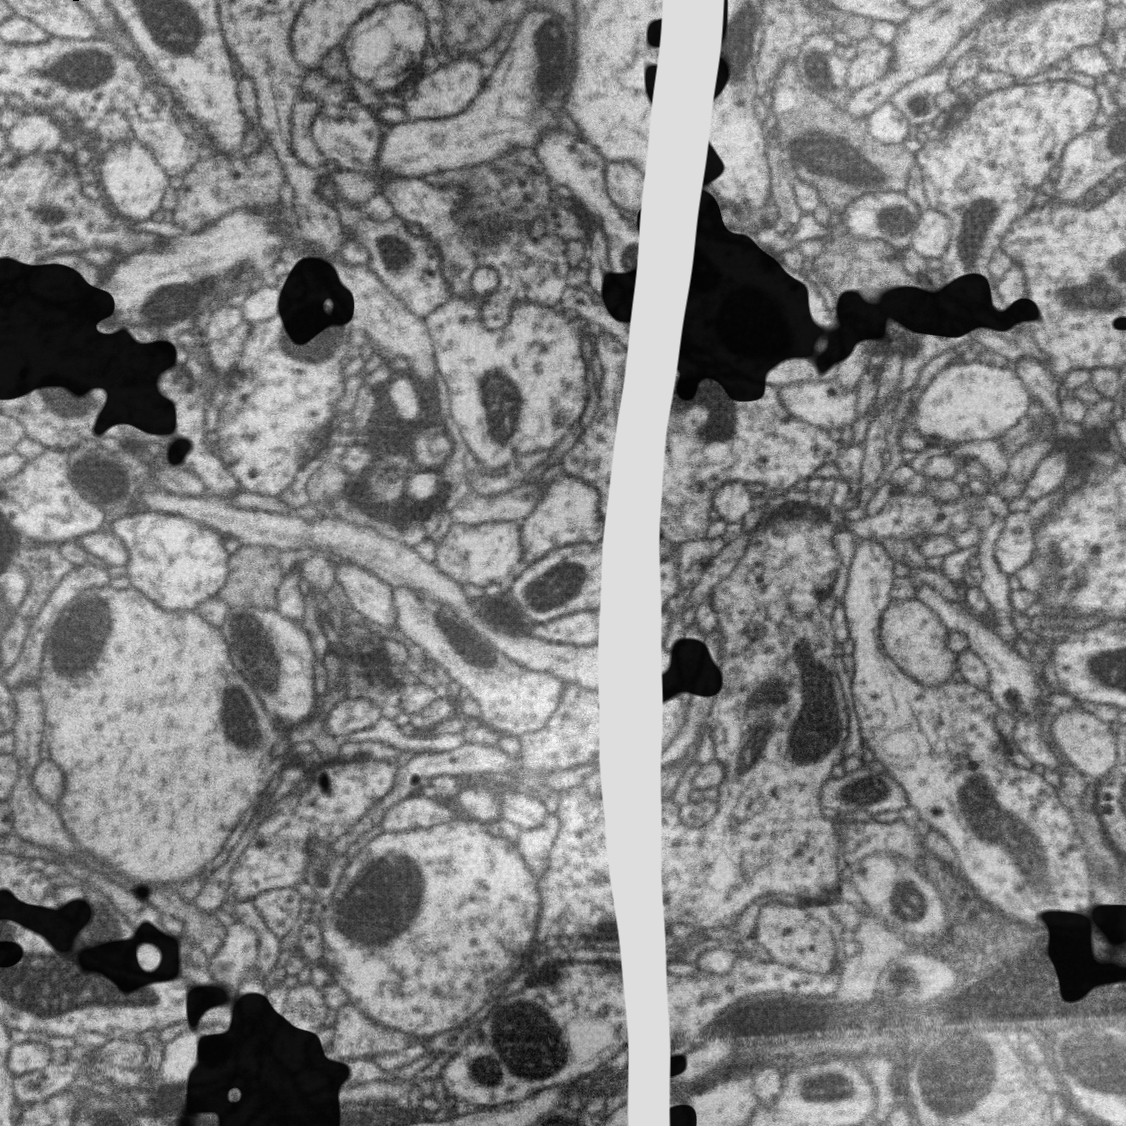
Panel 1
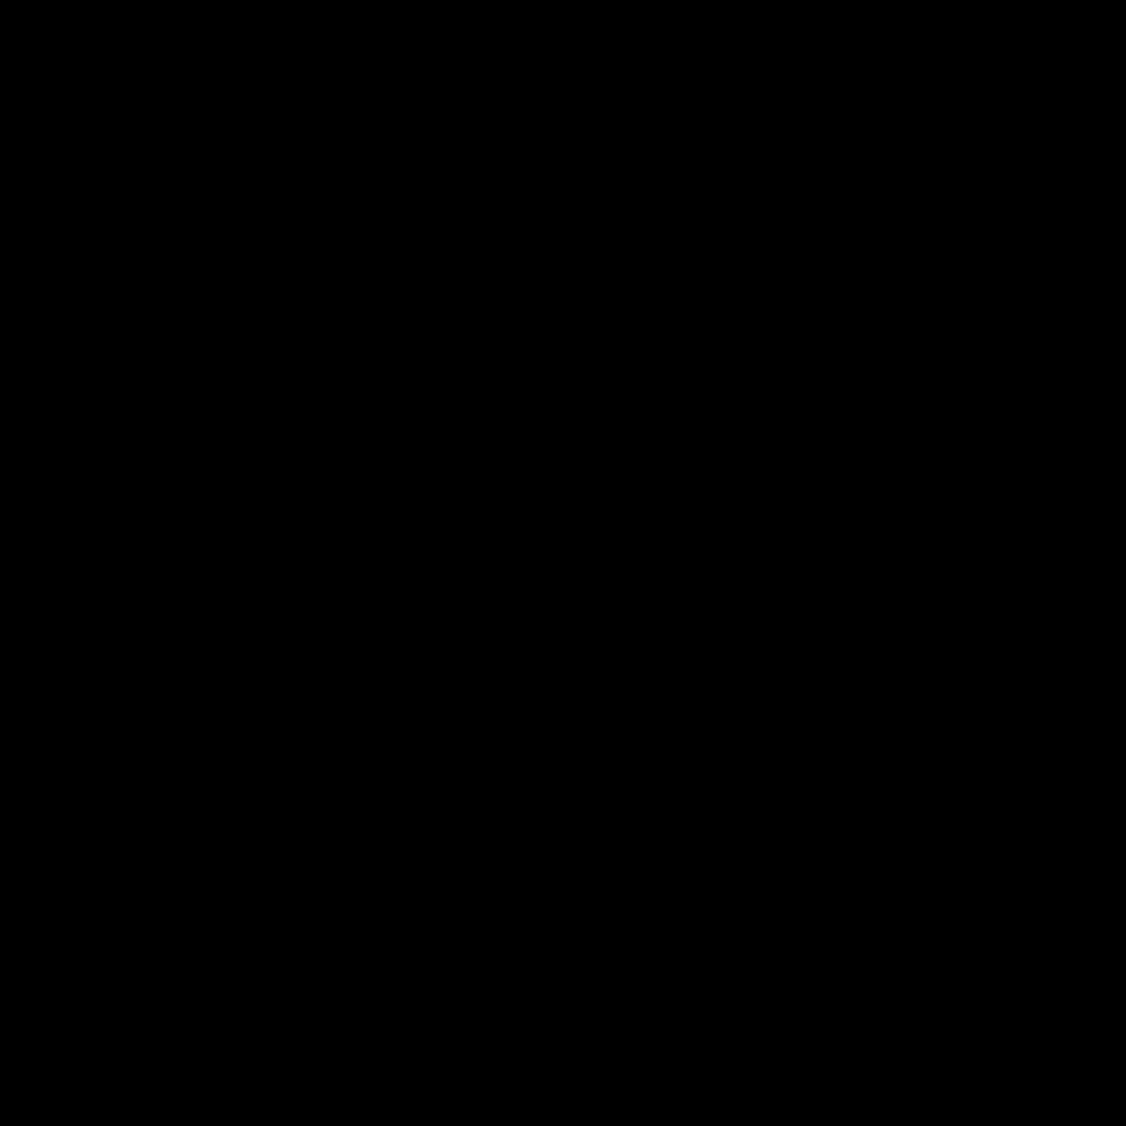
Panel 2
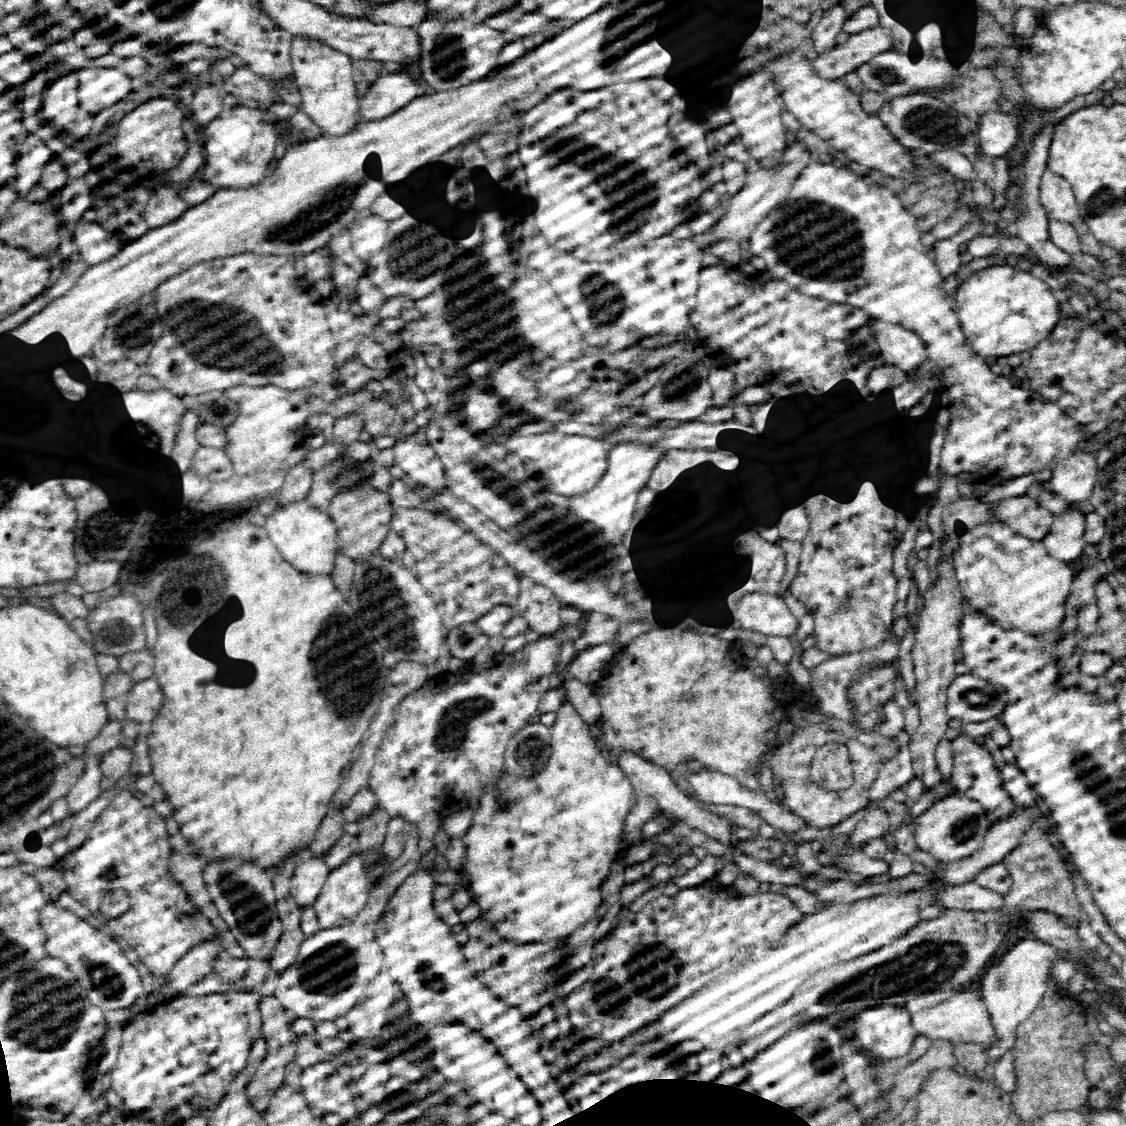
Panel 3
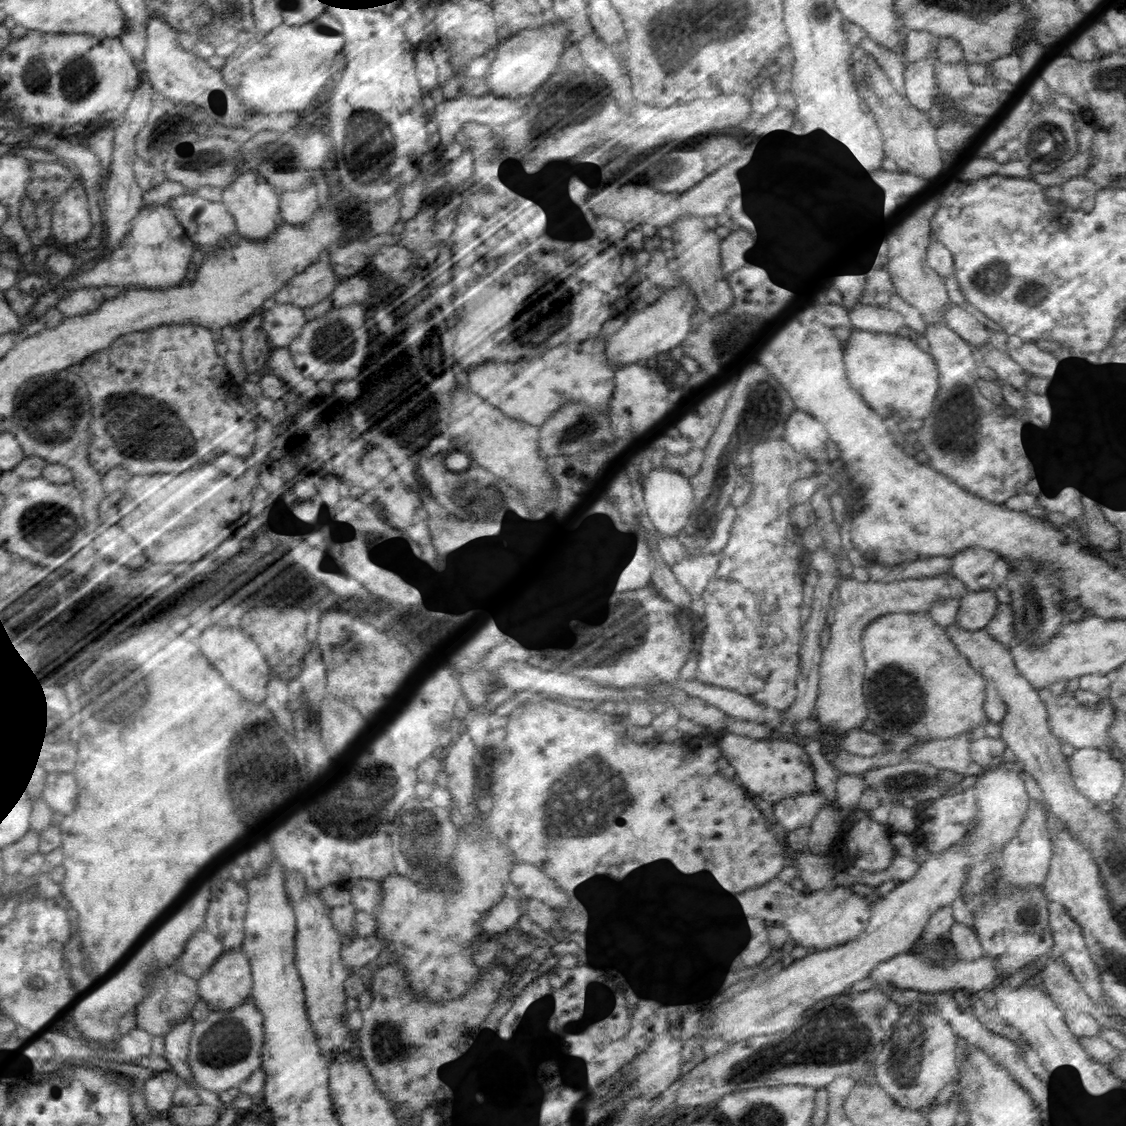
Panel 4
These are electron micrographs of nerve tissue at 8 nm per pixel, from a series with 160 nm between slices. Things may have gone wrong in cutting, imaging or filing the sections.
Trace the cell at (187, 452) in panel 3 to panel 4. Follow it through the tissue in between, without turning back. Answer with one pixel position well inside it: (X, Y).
(52, 413)

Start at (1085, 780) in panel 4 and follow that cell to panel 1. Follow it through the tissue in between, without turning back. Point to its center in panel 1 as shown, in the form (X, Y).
(1090, 745)

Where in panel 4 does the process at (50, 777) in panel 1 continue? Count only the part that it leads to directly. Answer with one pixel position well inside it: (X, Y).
(61, 792)

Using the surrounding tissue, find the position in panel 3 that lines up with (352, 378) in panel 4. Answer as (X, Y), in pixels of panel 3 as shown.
(432, 289)

